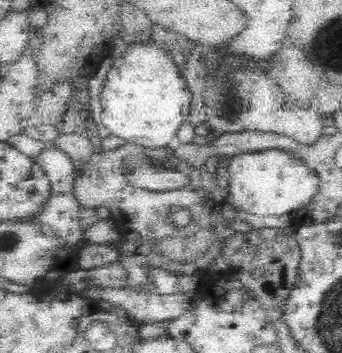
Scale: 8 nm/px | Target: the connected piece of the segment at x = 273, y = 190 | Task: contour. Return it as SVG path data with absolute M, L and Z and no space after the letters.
M277 149L243 152L232 156L227 164L229 201L237 210L249 214L246 222L253 231L290 228L289 214L303 207L318 186L317 174L303 160Z

